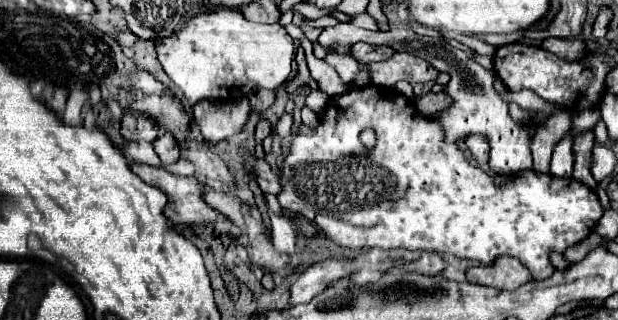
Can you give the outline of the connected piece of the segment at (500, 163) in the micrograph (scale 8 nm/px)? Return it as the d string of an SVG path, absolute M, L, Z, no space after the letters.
M335 25L335 27L325 27L317 41L321 45L333 45L335 51L339 51L339 53L347 53L347 47L351 47L357 41L363 41L363 43L371 43L371 45L387 45L387 47L395 49L397 53L401 51L401 53L415 53L415 57L425 57L425 61L431 67L451 75L451 81L447 83L443 93L447 93L447 97L451 97L453 101L447 109L443 109L443 113L431 115L435 121L439 121L439 125L443 125L447 141L457 143L461 137L471 135L471 133L483 135L483 137L487 137L487 141L491 145L489 167L493 173L513 175L513 173L531 169L531 165L533 165L531 143L541 125L541 119L535 115L531 119L531 123L513 121L513 117L509 115L507 103L493 89L493 73L483 69L471 57L467 57L465 51L455 49L449 43L439 41L435 37L417 35L411 29L399 29L399 27L391 27L387 31L381 31L381 29L369 31L369 29L359 29L353 25Z

